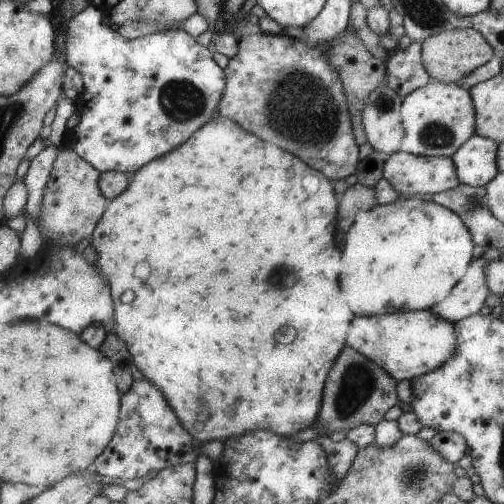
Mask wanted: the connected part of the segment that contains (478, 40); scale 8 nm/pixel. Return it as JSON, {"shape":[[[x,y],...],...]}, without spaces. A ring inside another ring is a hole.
{"shape":[[[475,29],[449,30],[430,36],[423,41],[423,62],[433,81],[443,83],[459,82],[465,74],[486,65],[497,54],[494,46],[482,32]]]}

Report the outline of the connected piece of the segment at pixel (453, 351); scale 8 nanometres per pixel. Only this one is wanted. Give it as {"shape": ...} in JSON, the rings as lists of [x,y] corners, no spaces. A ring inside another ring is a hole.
{"shape":[[[431,310],[399,311],[375,318],[355,318],[349,330],[347,346],[373,360],[398,381],[410,381],[439,370],[443,364],[453,360],[459,350],[459,336],[461,332],[457,323],[439,318]]]}

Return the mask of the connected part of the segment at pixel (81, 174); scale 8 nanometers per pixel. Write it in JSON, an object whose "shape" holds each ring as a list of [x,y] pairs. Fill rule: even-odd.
{"shape":[[[61,148],[51,171],[51,180],[45,189],[43,212],[39,218],[39,230],[43,234],[48,248],[65,242],[67,246],[77,246],[83,238],[91,237],[102,220],[107,208],[111,206],[100,189],[99,179],[102,173],[87,159],[81,158],[72,148]]]}

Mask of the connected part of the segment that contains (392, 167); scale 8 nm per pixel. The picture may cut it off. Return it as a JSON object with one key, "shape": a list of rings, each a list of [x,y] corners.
{"shape":[[[399,151],[388,156],[385,161],[384,178],[389,180],[391,186],[403,197],[415,194],[439,194],[453,190],[461,184],[453,157],[427,157]]]}

